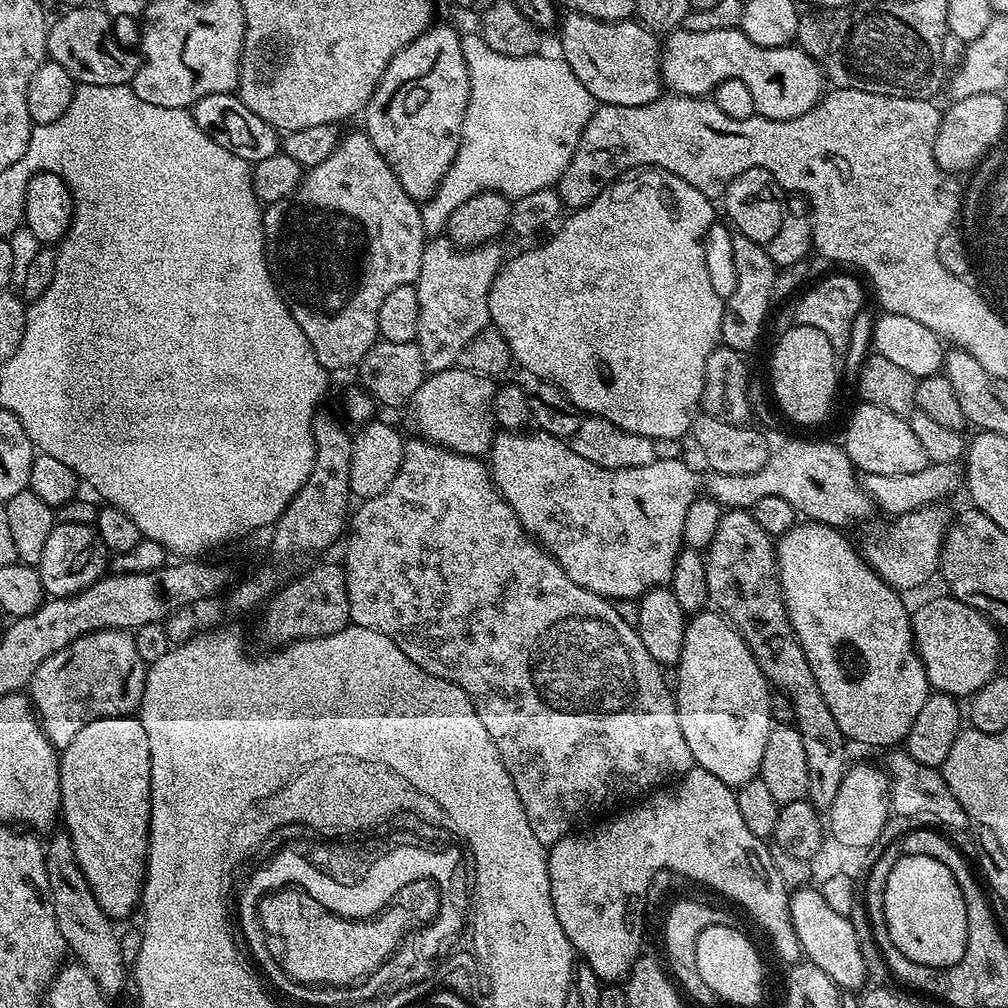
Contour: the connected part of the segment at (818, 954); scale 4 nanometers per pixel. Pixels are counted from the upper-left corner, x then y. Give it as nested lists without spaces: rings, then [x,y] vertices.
[[[805,886],[791,893],[788,901],[790,922],[794,926],[794,934],[800,943],[801,953],[818,970],[830,974],[830,978],[842,990],[865,987],[864,975],[868,968],[864,965],[864,952],[860,949],[860,936],[849,917],[830,910],[826,898],[822,898],[819,887]]]

